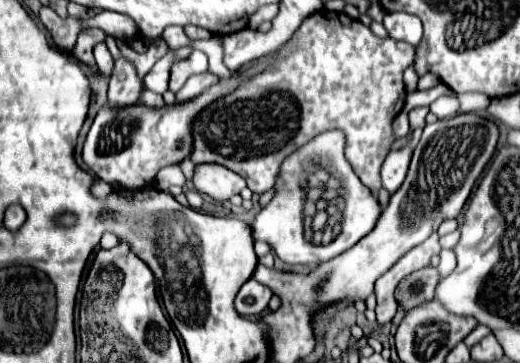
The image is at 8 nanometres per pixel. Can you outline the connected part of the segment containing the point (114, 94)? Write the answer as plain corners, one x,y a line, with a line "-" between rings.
125,58
115,60
115,70
109,80
109,104
111,108
125,108
139,100
141,80
135,72
135,66

